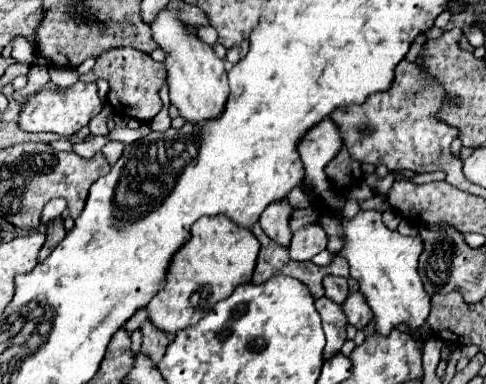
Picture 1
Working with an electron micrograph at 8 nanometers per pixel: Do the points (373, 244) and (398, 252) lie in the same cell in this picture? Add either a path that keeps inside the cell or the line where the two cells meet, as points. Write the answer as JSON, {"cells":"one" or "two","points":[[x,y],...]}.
{"cells":"one","points":[[386,251]]}

